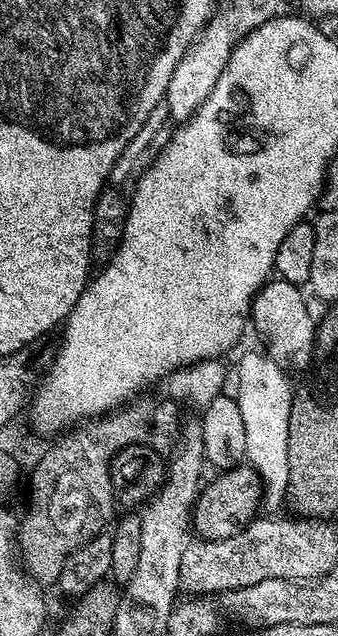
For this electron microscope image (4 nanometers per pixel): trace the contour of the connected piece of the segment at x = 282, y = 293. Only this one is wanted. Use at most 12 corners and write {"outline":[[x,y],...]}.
{"outline":[[266,282],[251,319],[279,367],[301,371],[316,352],[317,322],[302,290]]}

